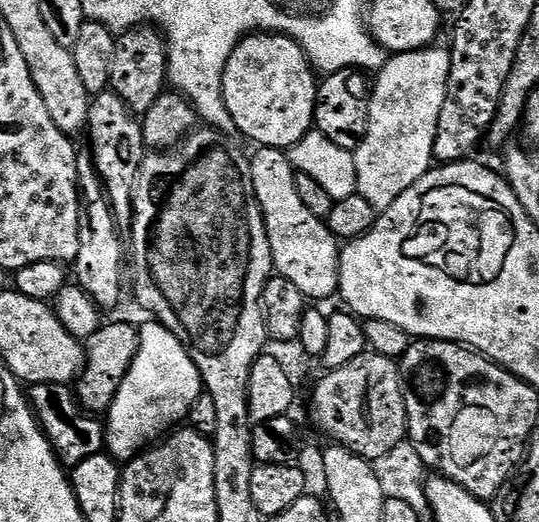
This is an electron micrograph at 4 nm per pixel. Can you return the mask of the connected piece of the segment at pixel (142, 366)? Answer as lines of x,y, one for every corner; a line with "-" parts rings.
147,323
151,324
139,328
139,349
133,366
125,374
121,390
117,390
117,398
105,416
105,448
119,462
134,460
148,446
182,425
193,402
205,392
201,374
184,344
163,324

